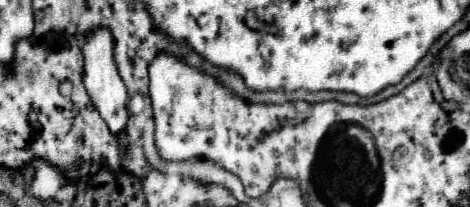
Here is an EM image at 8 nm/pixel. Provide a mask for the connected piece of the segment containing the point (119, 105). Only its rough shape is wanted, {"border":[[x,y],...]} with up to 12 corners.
{"border":[[110,30],[84,36],[84,86],[112,134],[126,128],[126,86]]}

